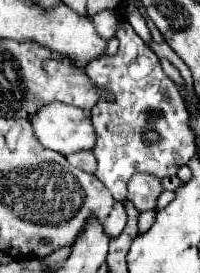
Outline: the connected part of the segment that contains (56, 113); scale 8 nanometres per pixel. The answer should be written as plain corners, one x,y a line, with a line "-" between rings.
66,103
42,105
30,119
34,137
46,149
58,151
62,155
94,149
94,127
86,111
70,107

